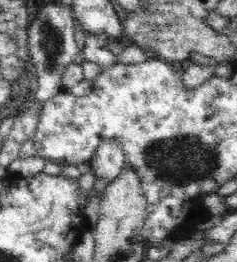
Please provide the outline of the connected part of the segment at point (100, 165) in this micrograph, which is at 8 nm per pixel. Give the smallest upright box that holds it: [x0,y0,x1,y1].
[88,141,125,183]

